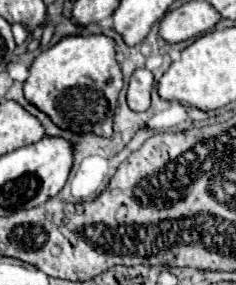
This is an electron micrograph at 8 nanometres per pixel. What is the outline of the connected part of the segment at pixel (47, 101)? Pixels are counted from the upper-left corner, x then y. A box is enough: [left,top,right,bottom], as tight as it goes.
[24,34,122,136]

